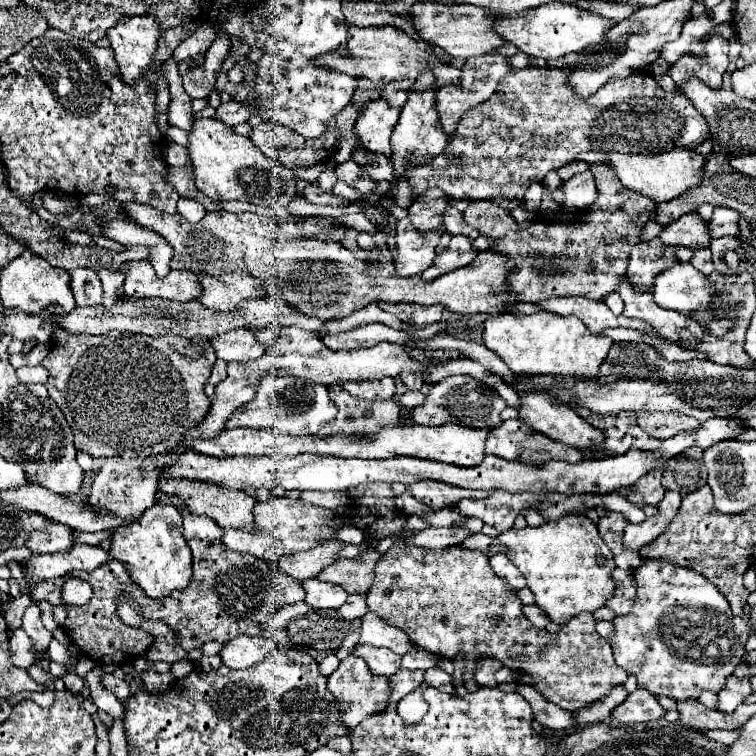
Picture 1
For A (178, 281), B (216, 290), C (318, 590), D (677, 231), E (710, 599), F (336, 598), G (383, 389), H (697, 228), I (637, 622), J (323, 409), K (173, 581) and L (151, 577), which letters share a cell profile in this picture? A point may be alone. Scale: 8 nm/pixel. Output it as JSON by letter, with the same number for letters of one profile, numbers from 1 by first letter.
{"A":1,"B":2,"C":3,"D":4,"E":5,"F":3,"G":6,"H":4,"I":5,"J":7,"K":8,"L":8}

